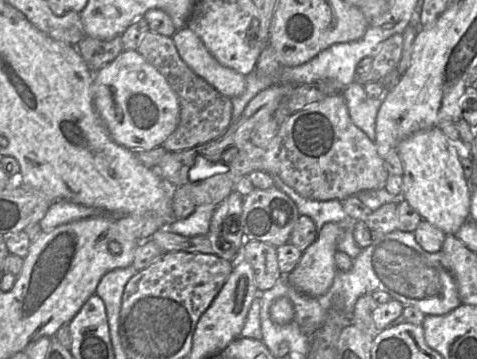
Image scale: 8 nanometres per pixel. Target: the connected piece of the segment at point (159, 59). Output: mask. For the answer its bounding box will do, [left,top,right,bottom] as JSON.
[136,31,232,152]

